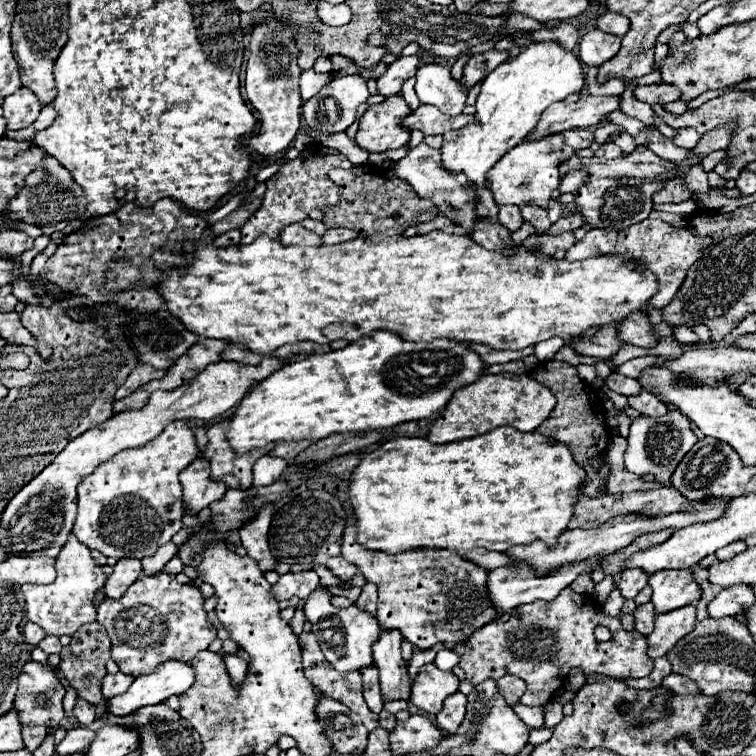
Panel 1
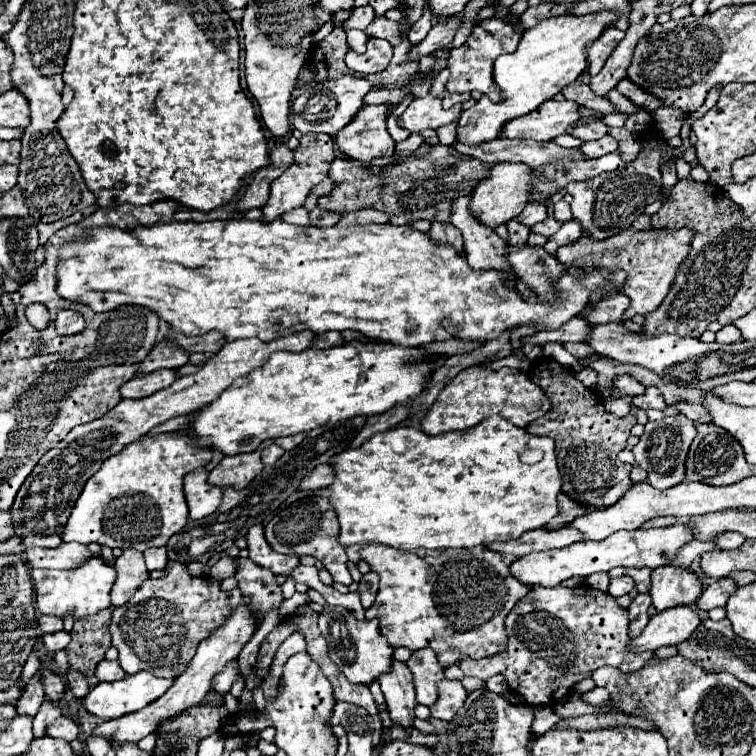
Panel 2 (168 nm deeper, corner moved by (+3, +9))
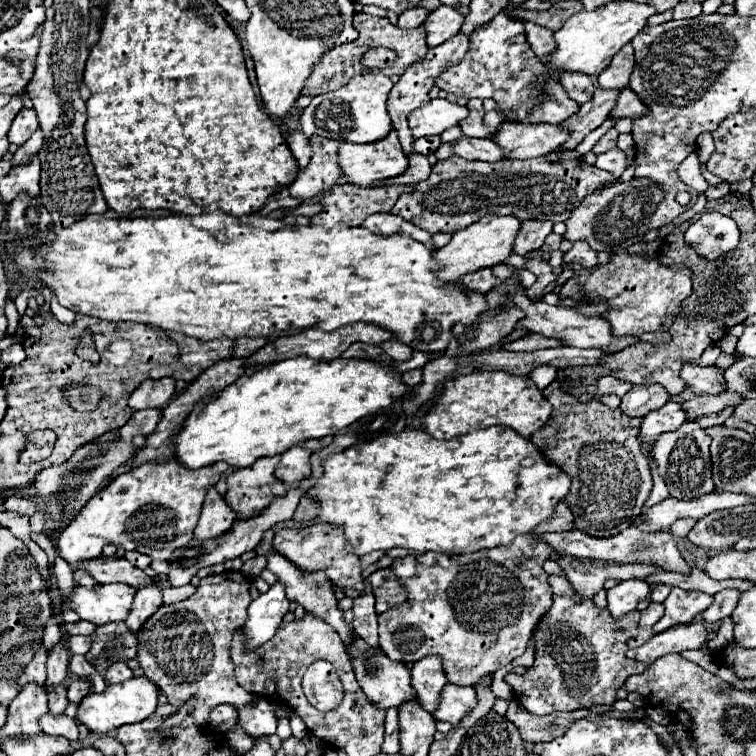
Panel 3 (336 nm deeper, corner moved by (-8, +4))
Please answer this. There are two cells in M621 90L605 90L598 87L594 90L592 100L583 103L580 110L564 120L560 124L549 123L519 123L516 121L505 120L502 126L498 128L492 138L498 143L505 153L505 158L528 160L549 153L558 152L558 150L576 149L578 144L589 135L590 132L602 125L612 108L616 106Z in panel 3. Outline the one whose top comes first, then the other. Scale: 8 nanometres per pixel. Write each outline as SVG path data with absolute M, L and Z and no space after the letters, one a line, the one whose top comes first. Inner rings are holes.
M596 88L592 100L583 103L575 115L563 121L563 127L569 130L569 138L558 150L576 149L590 132L600 127L616 106L620 92L621 90Z
M505 120L493 135L505 153L505 158L528 160L558 152L569 138L563 123L519 123Z

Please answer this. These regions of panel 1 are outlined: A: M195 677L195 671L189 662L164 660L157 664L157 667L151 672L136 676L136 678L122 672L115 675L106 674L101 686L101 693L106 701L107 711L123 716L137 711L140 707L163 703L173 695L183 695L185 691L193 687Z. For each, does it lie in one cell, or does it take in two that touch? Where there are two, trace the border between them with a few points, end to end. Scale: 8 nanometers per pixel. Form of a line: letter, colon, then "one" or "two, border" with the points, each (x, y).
A: two, border (134, 677), (133, 681), (123, 692), (112, 696), (106, 701)

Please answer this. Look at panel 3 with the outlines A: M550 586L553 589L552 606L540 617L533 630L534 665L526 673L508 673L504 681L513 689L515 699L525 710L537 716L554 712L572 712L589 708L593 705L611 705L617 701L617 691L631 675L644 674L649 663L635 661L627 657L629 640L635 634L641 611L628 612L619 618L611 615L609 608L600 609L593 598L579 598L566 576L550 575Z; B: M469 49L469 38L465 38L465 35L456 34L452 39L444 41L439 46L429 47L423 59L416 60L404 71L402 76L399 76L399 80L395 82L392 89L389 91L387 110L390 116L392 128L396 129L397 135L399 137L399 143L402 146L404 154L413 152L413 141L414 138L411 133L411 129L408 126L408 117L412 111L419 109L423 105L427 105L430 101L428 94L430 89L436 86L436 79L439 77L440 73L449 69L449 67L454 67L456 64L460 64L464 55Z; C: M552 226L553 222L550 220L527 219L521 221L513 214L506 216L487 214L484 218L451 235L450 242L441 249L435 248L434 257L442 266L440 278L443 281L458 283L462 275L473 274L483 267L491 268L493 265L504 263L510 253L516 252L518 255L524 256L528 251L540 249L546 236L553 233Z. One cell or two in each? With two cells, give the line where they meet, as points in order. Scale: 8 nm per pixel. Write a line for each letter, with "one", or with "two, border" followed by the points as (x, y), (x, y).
A: one
B: one
C: two, border (522, 221), (513, 243), (513, 251)

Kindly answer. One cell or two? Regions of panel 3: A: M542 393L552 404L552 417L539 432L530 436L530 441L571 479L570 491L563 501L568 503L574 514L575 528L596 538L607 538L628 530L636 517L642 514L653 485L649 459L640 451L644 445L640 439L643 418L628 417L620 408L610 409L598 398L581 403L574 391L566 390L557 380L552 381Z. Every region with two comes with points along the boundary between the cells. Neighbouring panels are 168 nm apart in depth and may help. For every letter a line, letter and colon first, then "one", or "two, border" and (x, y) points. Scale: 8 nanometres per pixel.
A: one

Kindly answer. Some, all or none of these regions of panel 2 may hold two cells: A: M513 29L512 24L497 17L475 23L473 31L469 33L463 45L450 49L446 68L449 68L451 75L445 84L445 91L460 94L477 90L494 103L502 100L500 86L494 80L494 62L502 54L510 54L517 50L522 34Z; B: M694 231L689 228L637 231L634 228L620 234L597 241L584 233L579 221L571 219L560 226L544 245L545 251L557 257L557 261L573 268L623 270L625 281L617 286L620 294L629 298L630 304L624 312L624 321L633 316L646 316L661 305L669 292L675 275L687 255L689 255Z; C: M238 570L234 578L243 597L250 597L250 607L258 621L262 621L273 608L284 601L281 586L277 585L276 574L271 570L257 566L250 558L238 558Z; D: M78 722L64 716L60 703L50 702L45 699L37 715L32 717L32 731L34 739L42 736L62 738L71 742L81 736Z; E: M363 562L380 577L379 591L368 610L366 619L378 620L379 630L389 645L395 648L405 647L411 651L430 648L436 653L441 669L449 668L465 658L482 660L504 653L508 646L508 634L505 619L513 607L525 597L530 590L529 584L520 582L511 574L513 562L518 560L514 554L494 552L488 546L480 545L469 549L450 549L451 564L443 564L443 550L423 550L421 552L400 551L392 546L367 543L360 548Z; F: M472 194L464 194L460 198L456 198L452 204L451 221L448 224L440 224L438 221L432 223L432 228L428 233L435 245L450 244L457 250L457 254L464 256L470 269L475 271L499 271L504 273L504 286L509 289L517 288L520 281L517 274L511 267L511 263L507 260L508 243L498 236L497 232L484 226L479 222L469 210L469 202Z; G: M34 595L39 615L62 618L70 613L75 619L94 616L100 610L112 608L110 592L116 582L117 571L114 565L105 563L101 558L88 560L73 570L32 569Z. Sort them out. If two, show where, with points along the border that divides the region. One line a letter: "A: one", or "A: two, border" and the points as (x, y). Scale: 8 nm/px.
A: one
B: two, border (584, 234), (575, 242), (562, 245), (555, 254)
C: one
D: two, border (63, 714), (44, 728), (46, 734)
E: one
F: two, border (449, 223), (452, 223), (460, 231), (464, 255)
G: one

